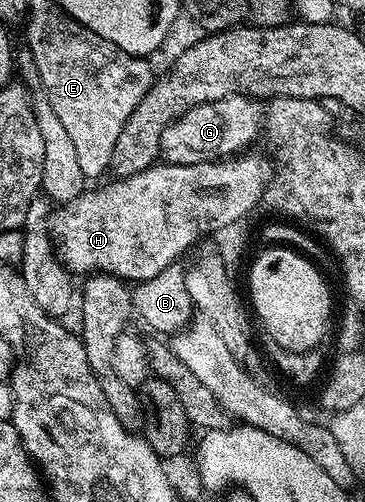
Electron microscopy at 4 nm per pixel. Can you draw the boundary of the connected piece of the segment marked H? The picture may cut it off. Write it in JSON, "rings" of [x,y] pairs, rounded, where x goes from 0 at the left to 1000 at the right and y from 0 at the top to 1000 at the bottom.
{"rings":[[[688,303],[600,323],[578,319],[521,331],[430,323],[378,347],[310,357],[310,367],[288,375],[263,375],[255,382],[233,378],[186,406],[164,406],[137,430],[164,520],[200,546],[293,546],[323,550],[342,562],[408,558],[422,554],[422,546],[444,546],[444,538],[474,532],[490,520],[482,516],[556,462],[559,468],[575,466],[600,446],[644,438],[668,422],[690,430],[715,412],[723,382],[751,349],[751,327],[737,313],[734,321],[729,313]]]}

